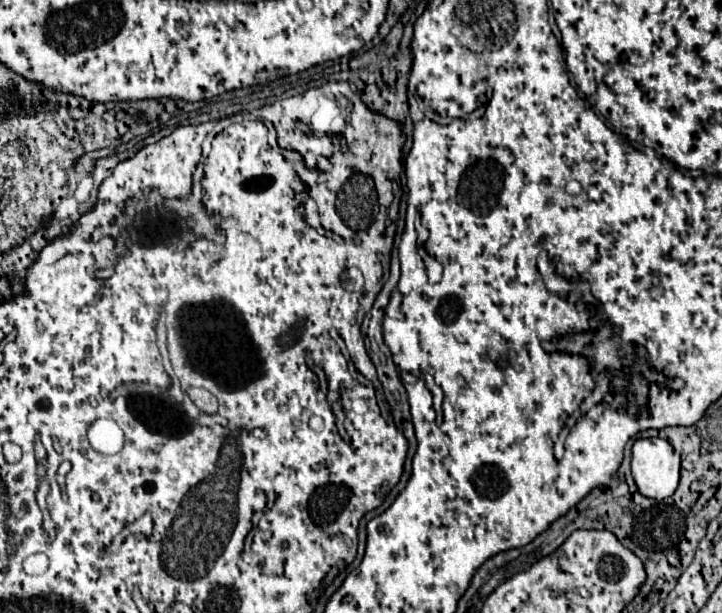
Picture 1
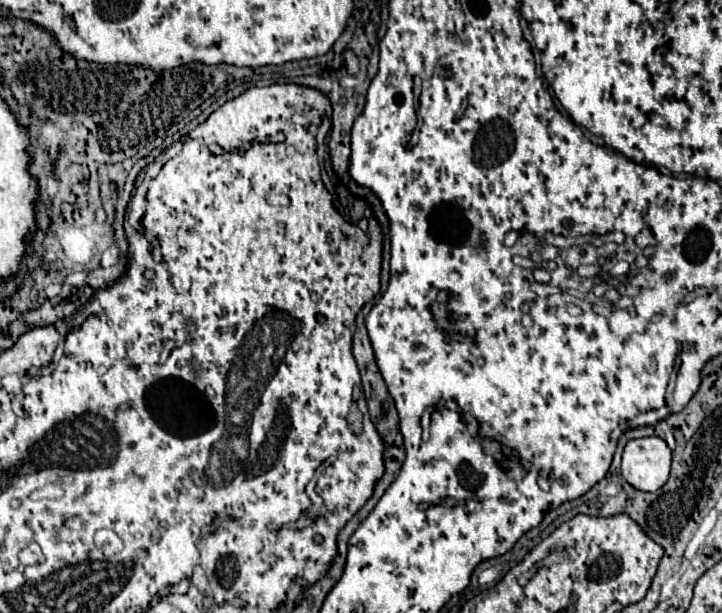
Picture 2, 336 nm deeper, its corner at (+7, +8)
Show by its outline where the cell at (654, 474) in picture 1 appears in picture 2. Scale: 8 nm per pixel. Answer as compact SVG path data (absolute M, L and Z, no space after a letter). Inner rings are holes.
M660 437L632 439L624 447L622 477L638 491L658 491L670 473L670 447Z

